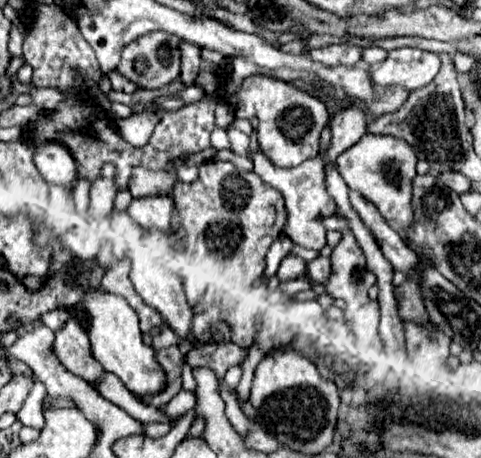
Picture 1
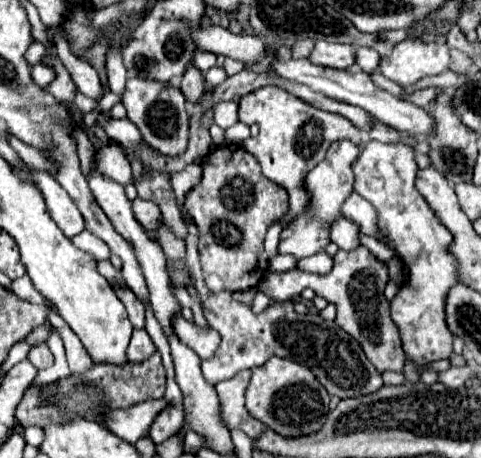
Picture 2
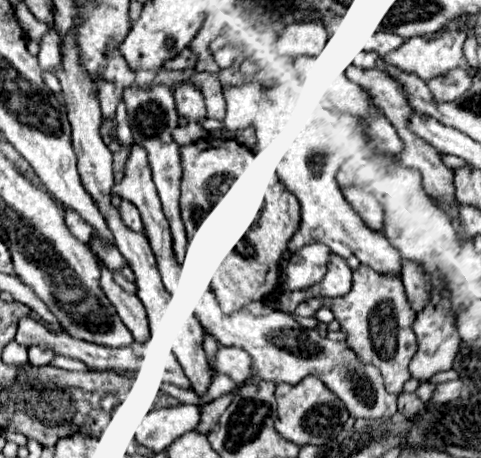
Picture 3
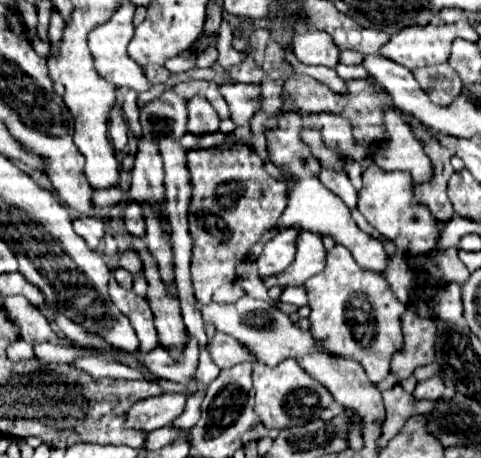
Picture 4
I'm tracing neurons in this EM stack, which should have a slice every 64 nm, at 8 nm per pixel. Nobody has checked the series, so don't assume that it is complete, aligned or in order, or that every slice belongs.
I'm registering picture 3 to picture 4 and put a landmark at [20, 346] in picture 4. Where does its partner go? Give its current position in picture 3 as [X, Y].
[11, 344]

